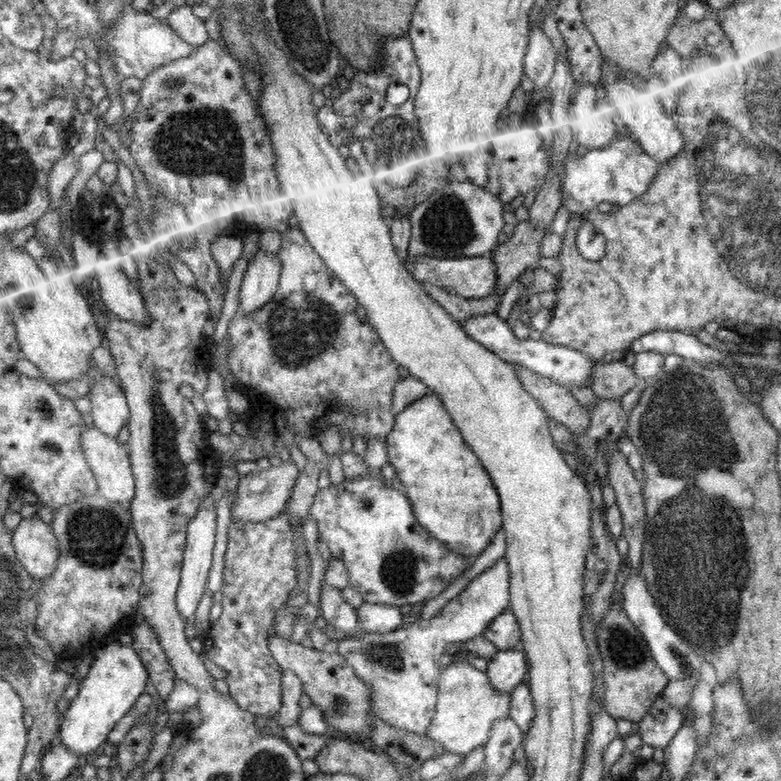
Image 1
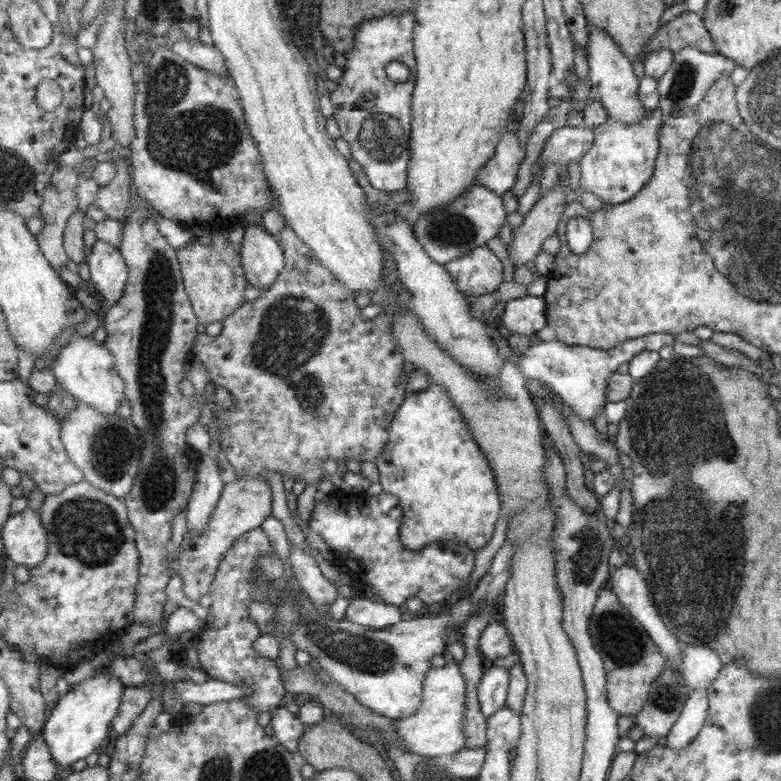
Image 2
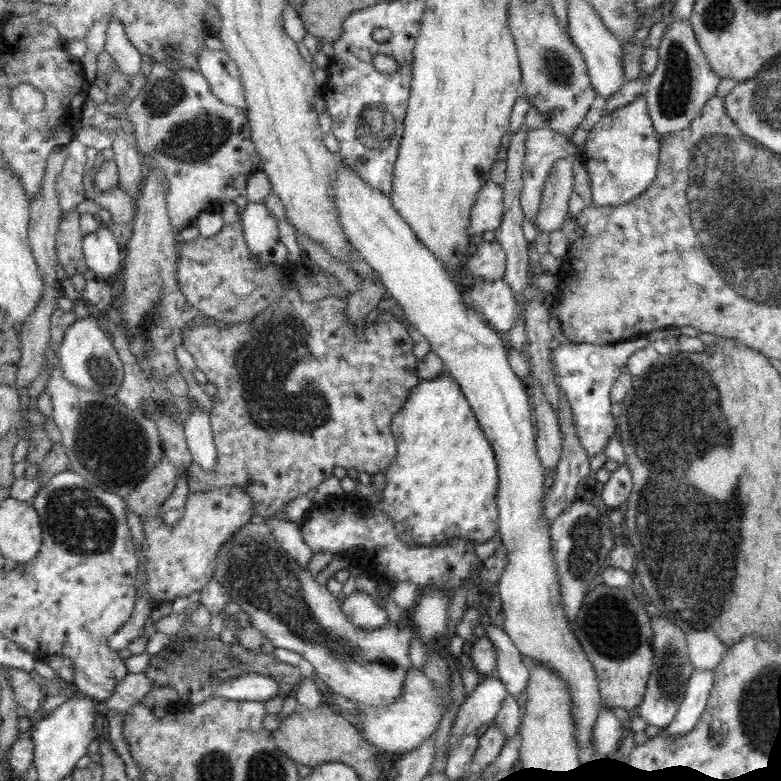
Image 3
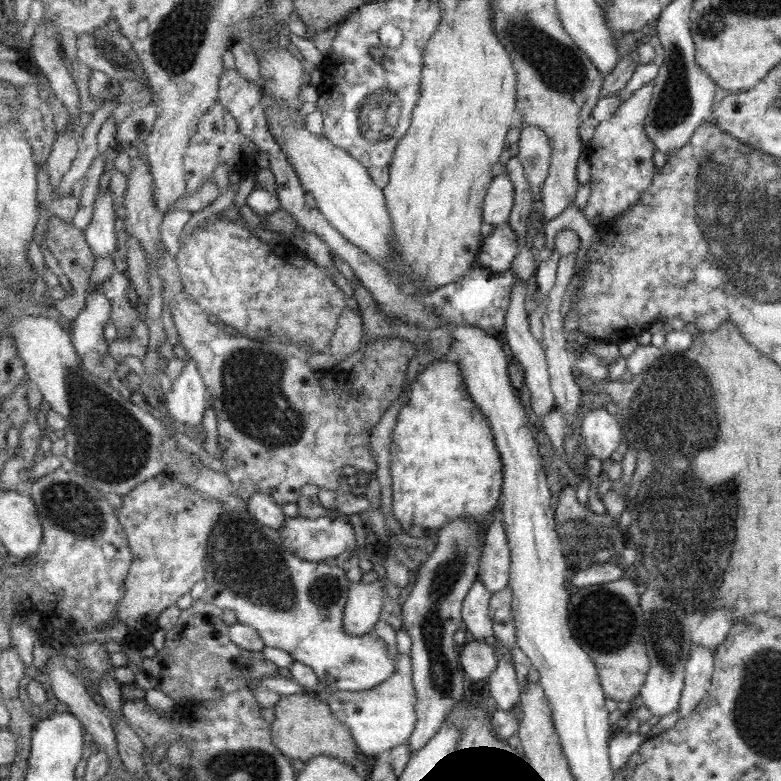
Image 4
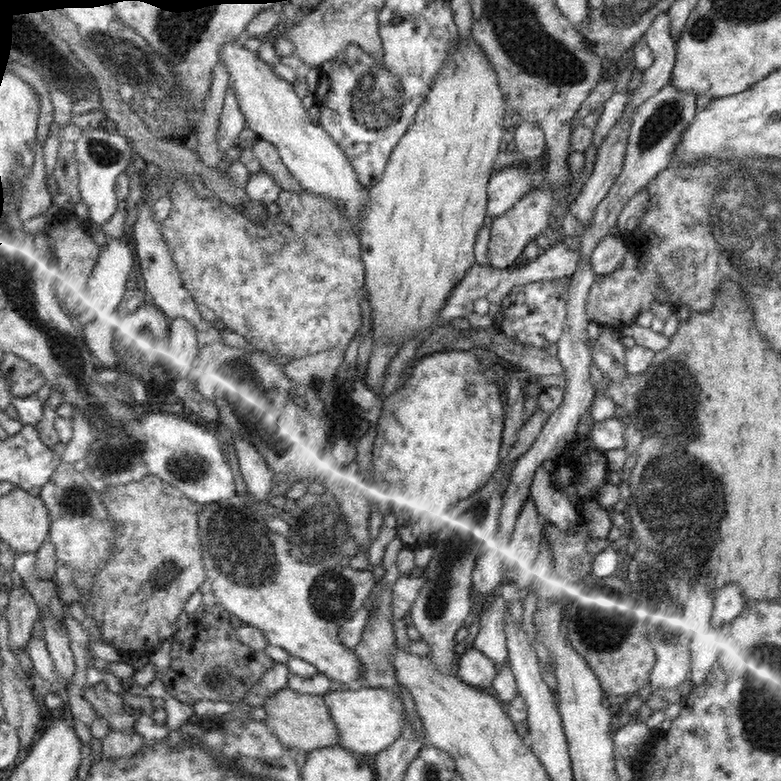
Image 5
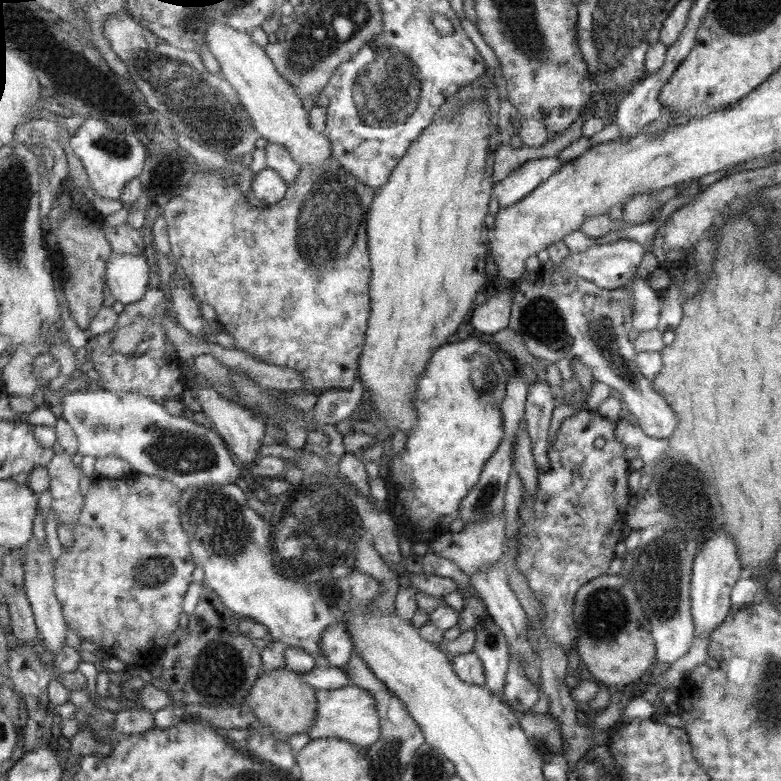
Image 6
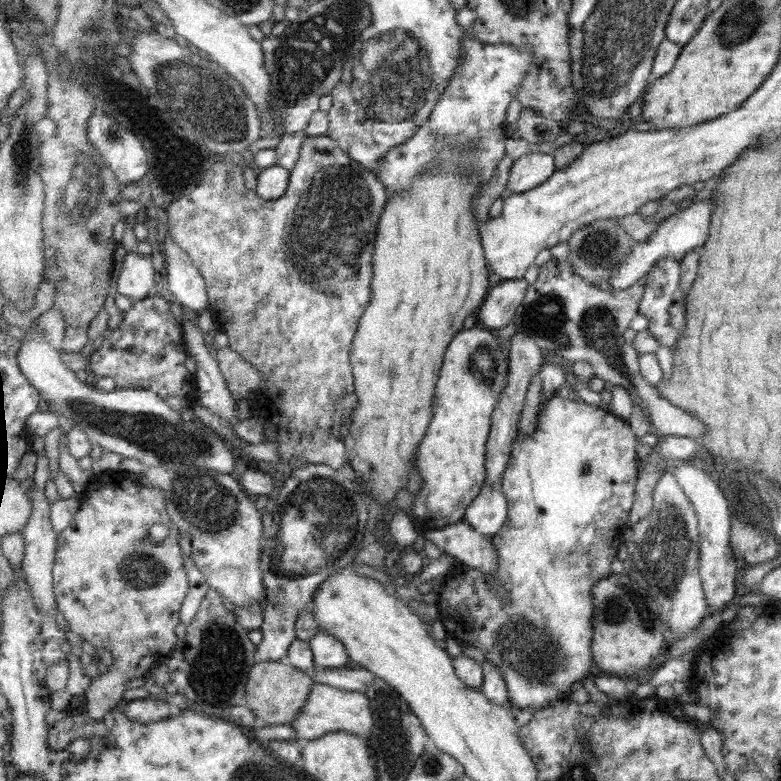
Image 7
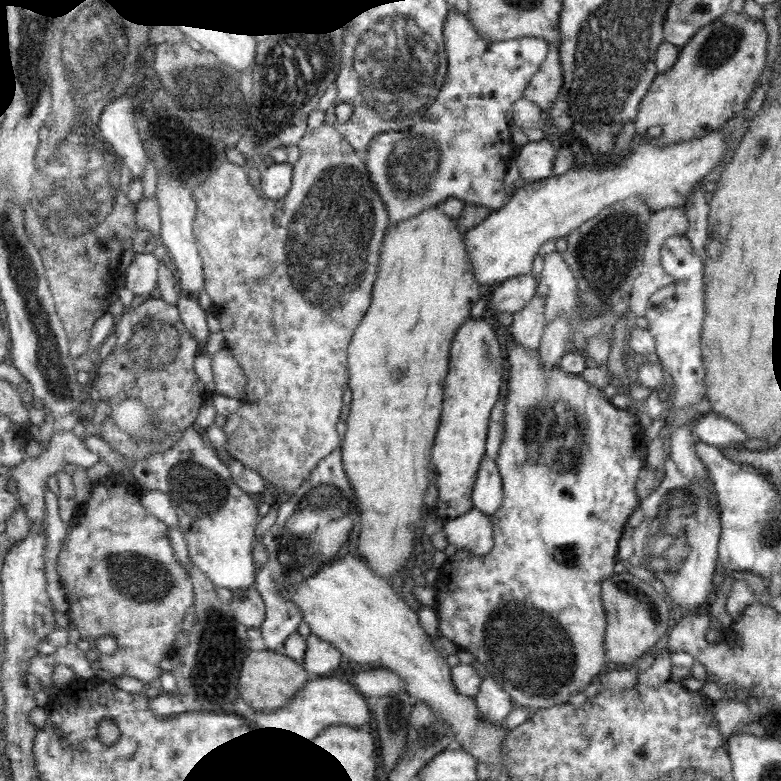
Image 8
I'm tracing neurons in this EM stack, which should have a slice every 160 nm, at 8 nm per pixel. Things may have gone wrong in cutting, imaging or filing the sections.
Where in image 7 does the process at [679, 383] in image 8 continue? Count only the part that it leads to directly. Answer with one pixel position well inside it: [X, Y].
[663, 303]

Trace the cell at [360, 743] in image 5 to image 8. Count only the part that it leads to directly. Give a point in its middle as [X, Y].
[324, 702]

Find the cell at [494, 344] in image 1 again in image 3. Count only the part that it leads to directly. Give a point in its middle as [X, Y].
[588, 372]

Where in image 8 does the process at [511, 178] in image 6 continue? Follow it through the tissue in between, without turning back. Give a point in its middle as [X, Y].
[536, 161]

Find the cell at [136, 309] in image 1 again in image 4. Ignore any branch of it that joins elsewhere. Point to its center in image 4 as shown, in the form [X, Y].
[102, 233]

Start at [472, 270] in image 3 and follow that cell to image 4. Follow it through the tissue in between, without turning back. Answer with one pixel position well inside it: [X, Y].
[501, 249]

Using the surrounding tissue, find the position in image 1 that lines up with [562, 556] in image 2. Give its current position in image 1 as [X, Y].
[566, 555]

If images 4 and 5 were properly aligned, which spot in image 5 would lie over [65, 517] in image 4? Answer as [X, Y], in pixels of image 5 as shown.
[69, 519]

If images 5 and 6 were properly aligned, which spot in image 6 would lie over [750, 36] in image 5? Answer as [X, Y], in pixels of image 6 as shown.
[754, 38]

